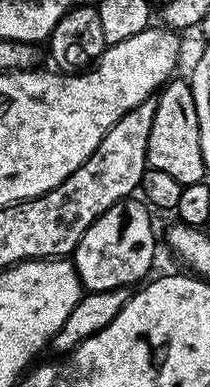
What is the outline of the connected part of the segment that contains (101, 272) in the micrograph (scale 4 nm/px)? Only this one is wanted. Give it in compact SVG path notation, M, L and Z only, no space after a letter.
M127 199L108 207L108 211L84 231L72 260L87 292L126 289L137 286L147 276L145 273L154 265L154 225L150 216L151 210L141 200Z

